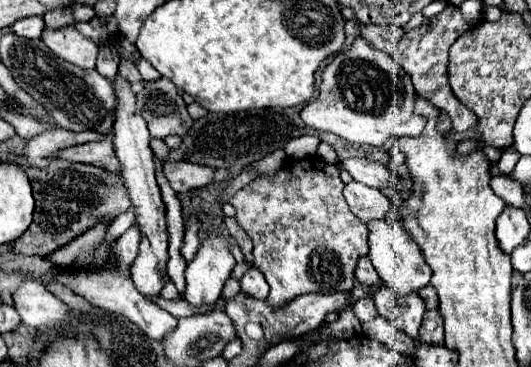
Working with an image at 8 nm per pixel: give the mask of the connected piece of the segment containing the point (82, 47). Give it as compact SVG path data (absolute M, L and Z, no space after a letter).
M63 27L49 31L45 29L41 39L45 45L61 59L81 67L81 69L95 69L95 59L99 47L85 35L81 35L75 27Z

